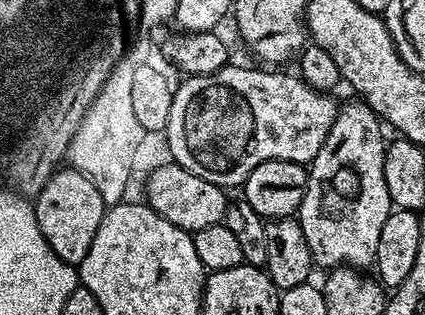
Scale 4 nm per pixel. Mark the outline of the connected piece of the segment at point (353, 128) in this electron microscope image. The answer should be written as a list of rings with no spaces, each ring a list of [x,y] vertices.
[[[349,100],[339,109],[329,130],[325,144],[311,159],[308,165],[308,178],[304,198],[297,211],[306,243],[309,244],[312,261],[325,270],[348,265],[354,269],[372,267],[375,262],[377,245],[381,236],[382,225],[387,221],[385,214],[375,214],[375,178],[363,178],[359,170],[359,100]]]

